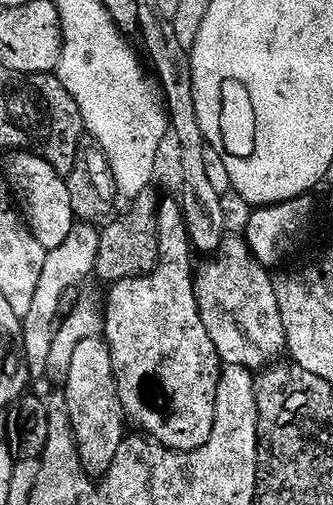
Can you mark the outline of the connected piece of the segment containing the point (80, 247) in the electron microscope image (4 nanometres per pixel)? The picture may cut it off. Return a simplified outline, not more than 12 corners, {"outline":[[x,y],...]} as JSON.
{"outline":[[72,224],[22,316],[31,378],[45,376],[62,293],[95,272],[100,231]]}

